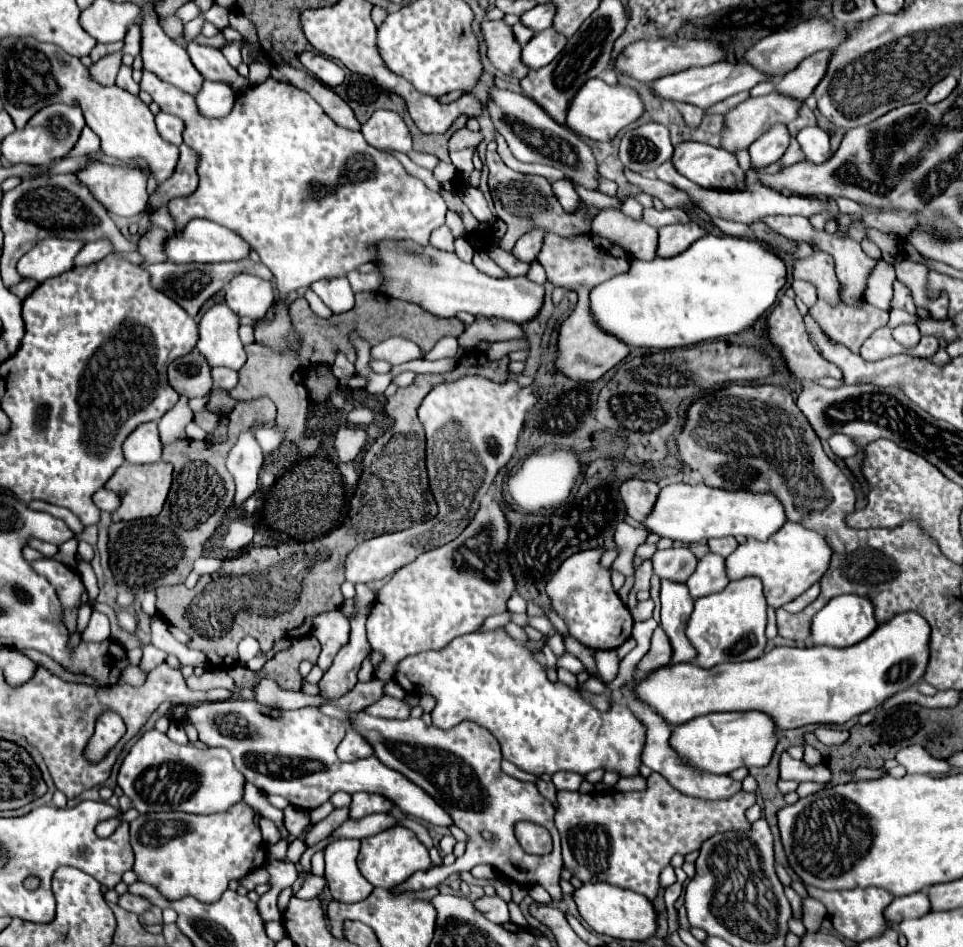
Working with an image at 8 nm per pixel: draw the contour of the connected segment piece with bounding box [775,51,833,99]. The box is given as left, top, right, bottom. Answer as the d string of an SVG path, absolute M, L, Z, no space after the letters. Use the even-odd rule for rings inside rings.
M817 51L811 57L803 59L791 73L781 77L775 89L795 99L807 99L819 85L819 79L823 79L823 73L827 71L827 63L831 55L833 53L829 51Z

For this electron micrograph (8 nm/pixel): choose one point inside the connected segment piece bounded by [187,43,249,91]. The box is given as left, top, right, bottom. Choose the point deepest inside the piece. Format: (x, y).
(209, 61)

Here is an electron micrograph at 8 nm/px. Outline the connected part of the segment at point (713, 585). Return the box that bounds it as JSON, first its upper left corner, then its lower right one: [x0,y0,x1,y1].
[687,553,729,599]

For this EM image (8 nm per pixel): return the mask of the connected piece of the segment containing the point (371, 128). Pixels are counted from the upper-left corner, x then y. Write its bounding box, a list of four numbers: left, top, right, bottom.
[361,111,411,153]

